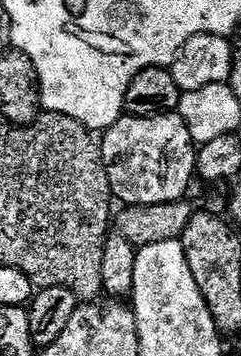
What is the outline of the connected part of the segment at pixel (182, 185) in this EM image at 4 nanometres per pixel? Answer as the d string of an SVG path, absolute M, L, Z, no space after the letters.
M127 113L103 132L100 158L104 161L110 189L121 204L162 205L178 201L189 193L188 186L196 175L197 144L192 142L190 129L179 113L138 117Z

